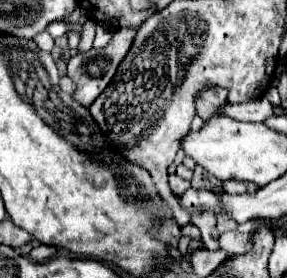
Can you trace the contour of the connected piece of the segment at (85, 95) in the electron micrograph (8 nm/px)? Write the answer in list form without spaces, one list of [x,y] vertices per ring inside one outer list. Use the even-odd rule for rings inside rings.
[[[121,28],[115,32],[115,36],[105,48],[91,48],[89,52],[75,54],[67,62],[67,76],[75,82],[73,98],[79,100],[79,104],[89,108],[95,98],[105,90],[119,62],[127,54],[135,32],[137,28]]]

